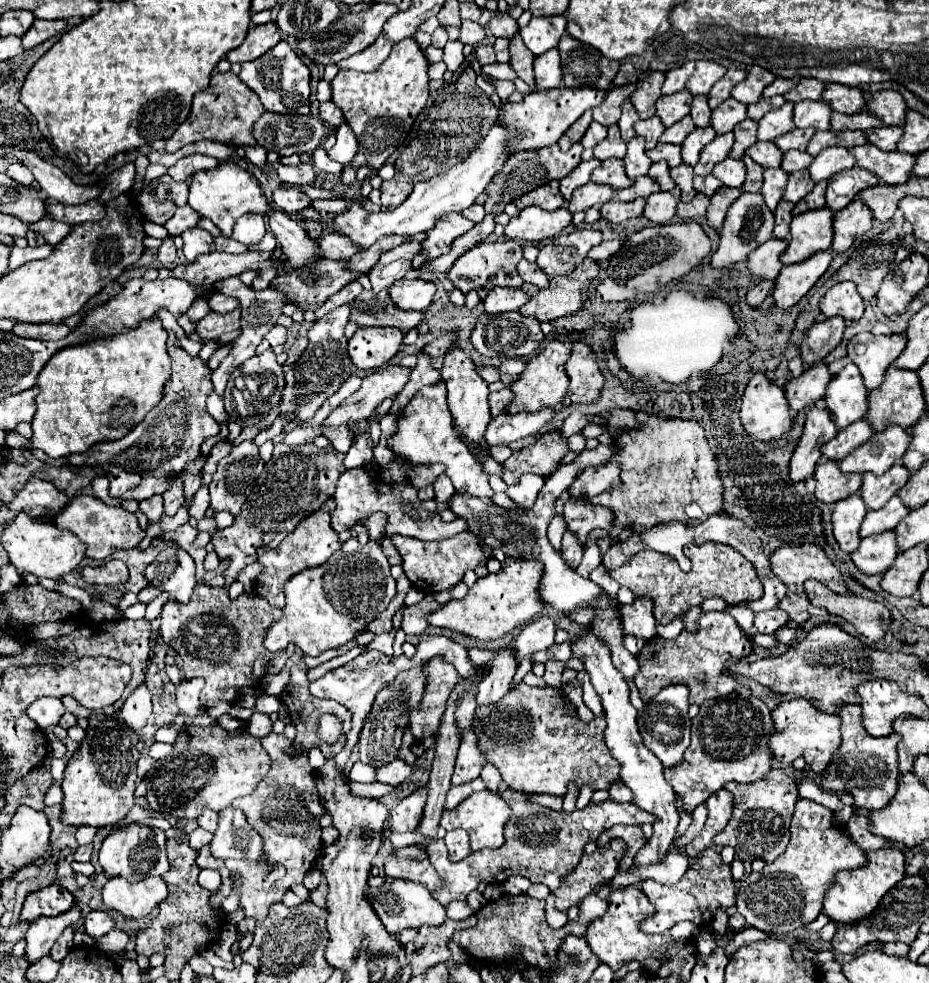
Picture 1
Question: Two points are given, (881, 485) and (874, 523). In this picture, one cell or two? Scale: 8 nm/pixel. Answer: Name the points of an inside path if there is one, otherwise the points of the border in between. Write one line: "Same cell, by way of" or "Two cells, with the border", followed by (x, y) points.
Two cells, with the border (868, 511), (880, 510), (893, 496), (897, 495)

